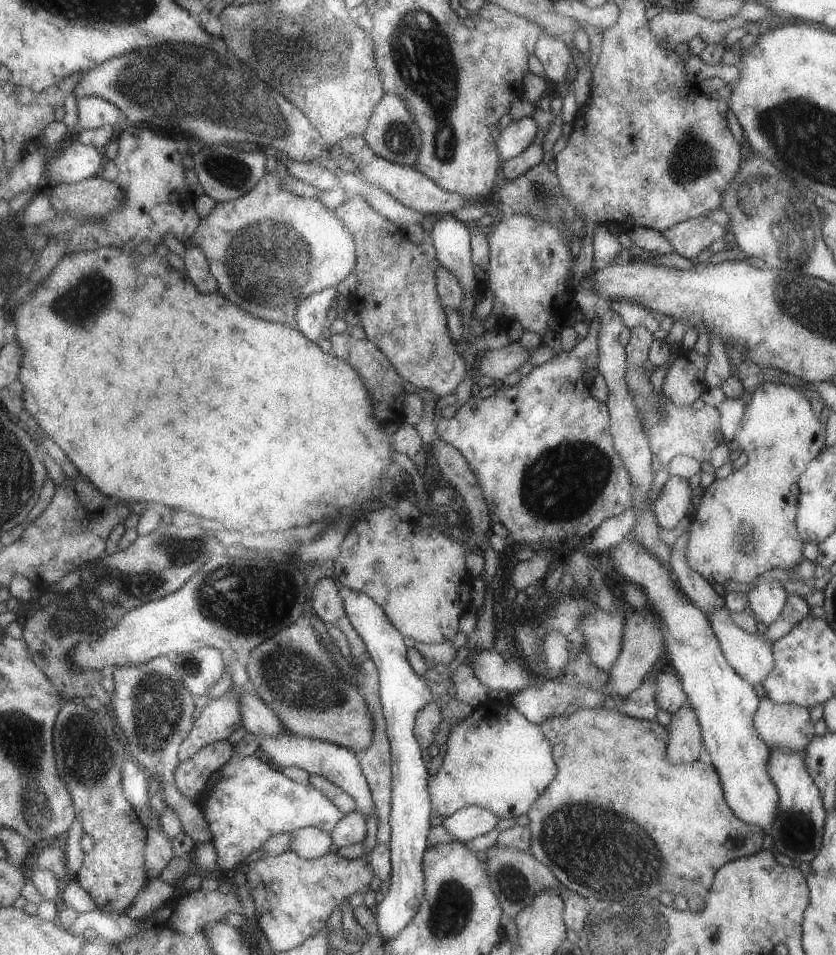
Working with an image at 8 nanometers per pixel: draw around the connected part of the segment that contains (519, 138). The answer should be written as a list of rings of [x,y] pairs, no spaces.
[[[524,117],[510,123],[498,134],[498,148],[504,160],[511,159],[526,150],[541,128],[533,117]]]

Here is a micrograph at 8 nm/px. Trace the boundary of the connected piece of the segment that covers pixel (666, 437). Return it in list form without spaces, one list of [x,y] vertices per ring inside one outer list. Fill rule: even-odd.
[[[636,325],[630,330],[631,337],[624,347],[627,362],[625,381],[633,396],[634,404],[644,413],[642,426],[650,429],[646,436],[651,452],[659,458],[664,467],[676,455],[688,455],[700,462],[710,462],[711,452],[717,445],[713,433],[720,430],[718,409],[712,405],[705,405],[702,409],[694,409],[692,405],[677,407],[663,392],[655,394],[649,381],[650,373],[645,370],[645,362],[648,361],[647,352],[653,341],[653,333],[642,325]]]

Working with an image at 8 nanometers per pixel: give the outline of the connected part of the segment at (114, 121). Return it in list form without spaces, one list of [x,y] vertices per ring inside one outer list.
[[[89,96],[78,100],[79,131],[113,126],[119,129],[122,109],[102,97]]]

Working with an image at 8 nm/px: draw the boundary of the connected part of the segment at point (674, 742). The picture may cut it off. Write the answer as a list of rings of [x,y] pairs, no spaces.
[[[687,702],[671,713],[668,729],[666,758],[672,764],[698,761],[703,747],[701,726],[694,709]]]

